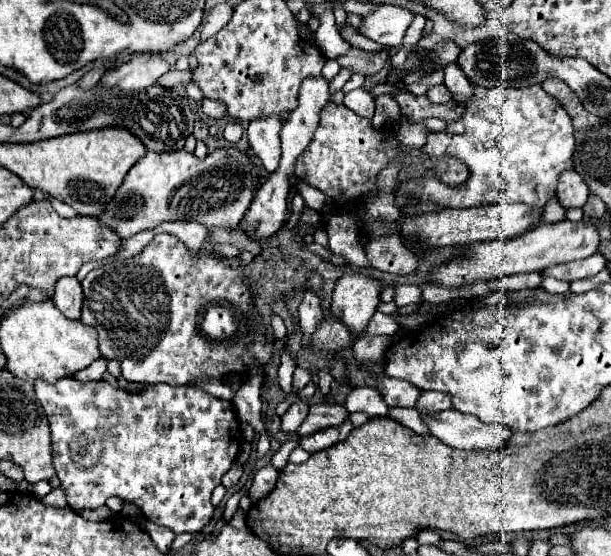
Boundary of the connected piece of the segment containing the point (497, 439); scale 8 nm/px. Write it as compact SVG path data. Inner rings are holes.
M447 409L435 417L423 417L433 437L441 439L445 445L463 451L491 451L505 449L513 435L507 425L487 425L477 417Z

